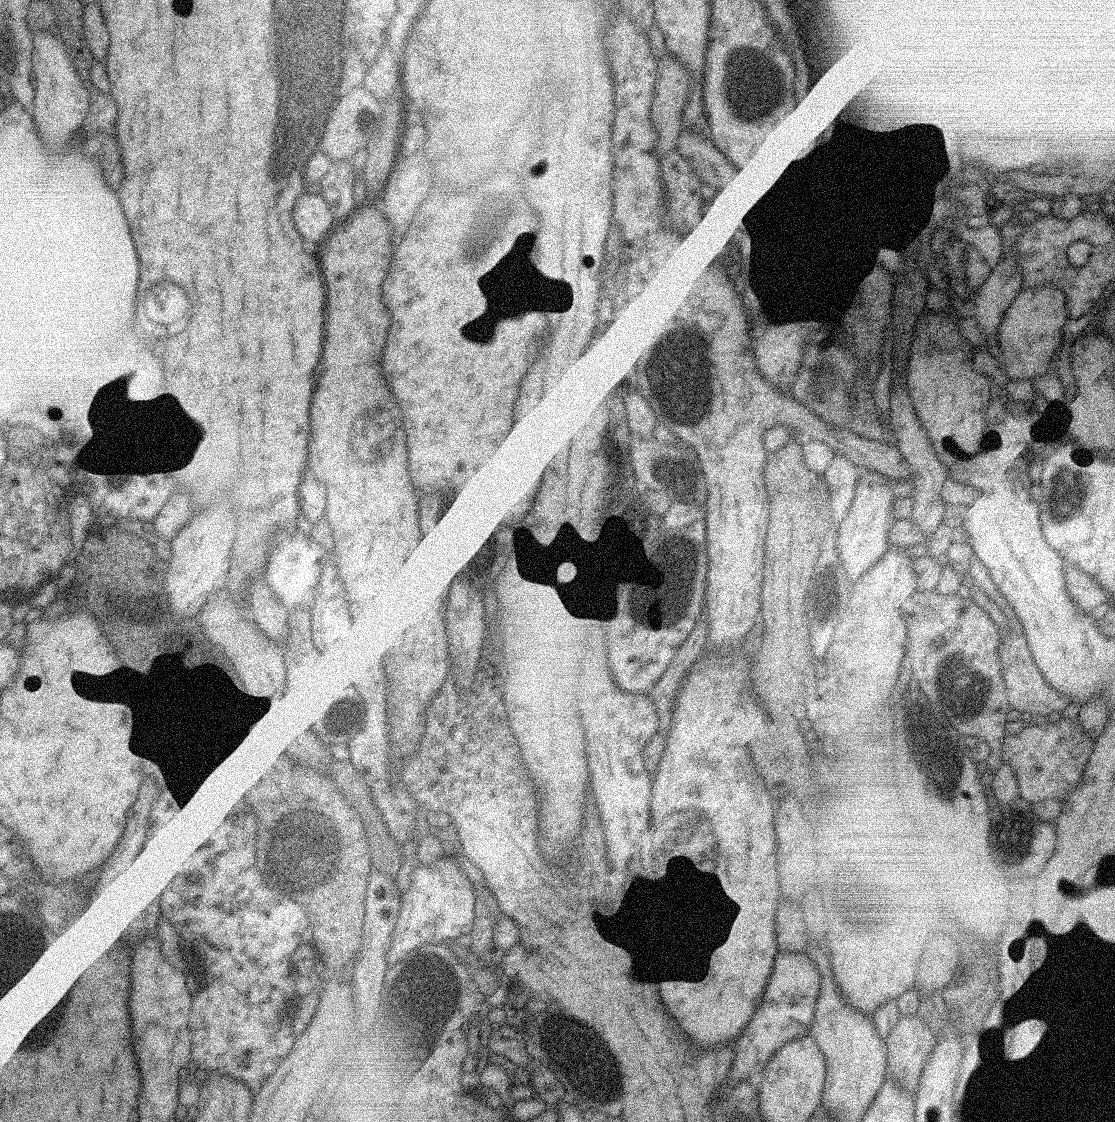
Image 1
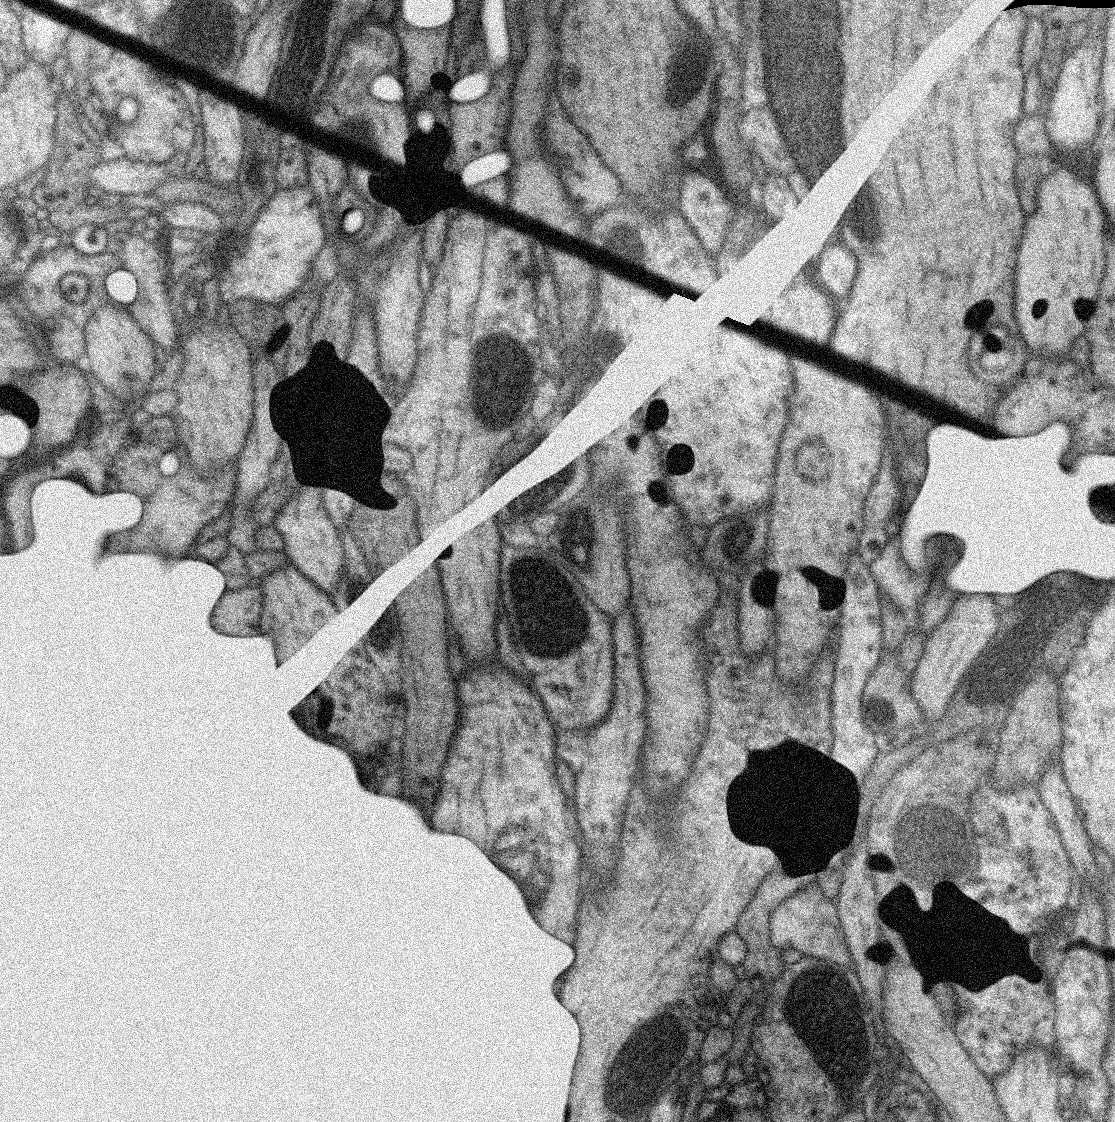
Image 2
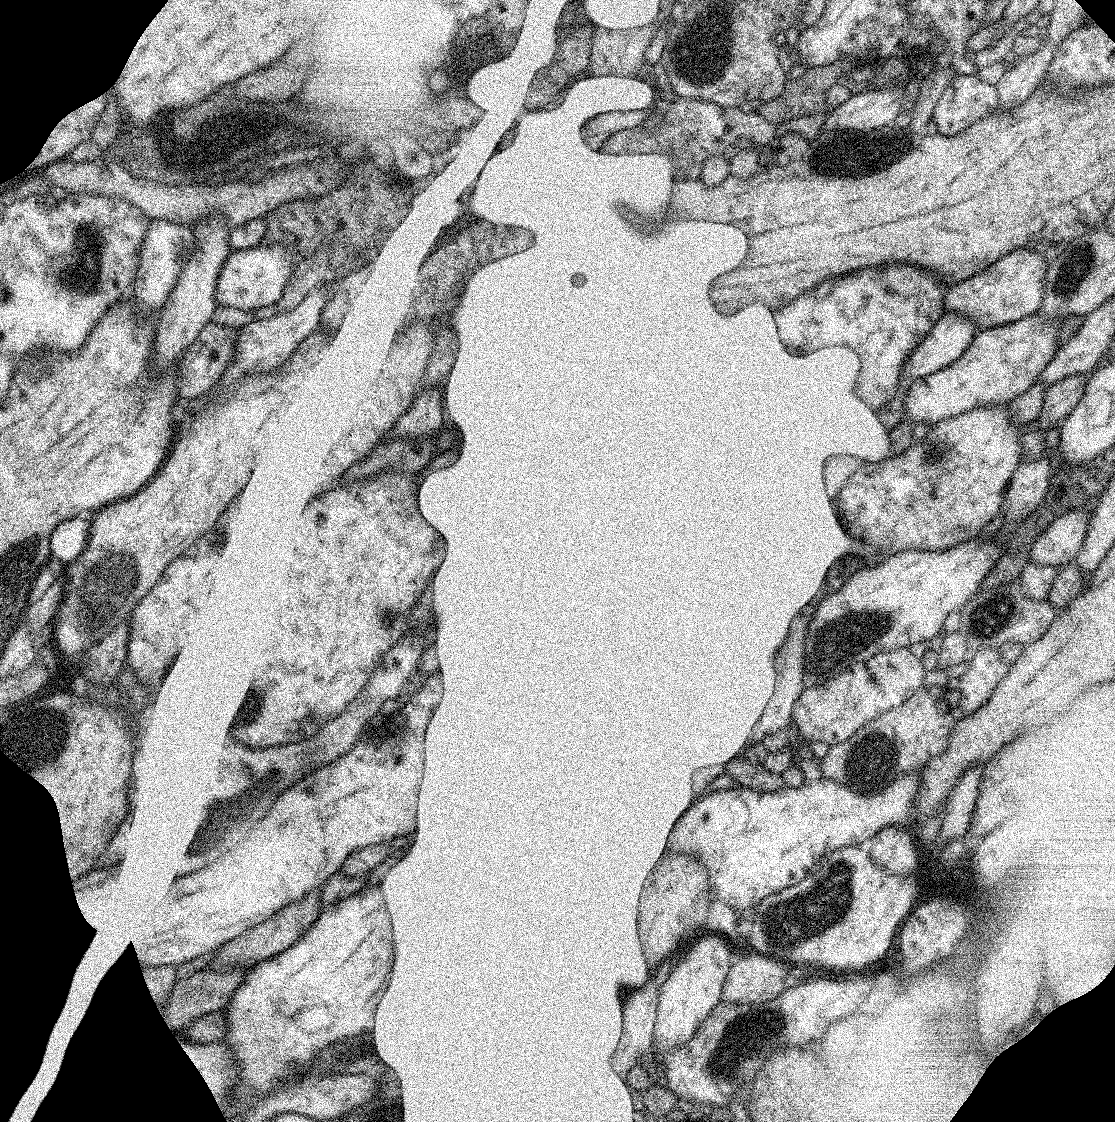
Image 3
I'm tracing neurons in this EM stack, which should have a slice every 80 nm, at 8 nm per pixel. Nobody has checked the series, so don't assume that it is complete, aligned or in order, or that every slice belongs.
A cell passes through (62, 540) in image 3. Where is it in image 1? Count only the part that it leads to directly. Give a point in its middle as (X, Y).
(312, 216)

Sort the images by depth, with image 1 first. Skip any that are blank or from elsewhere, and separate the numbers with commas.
1, 2, 3

